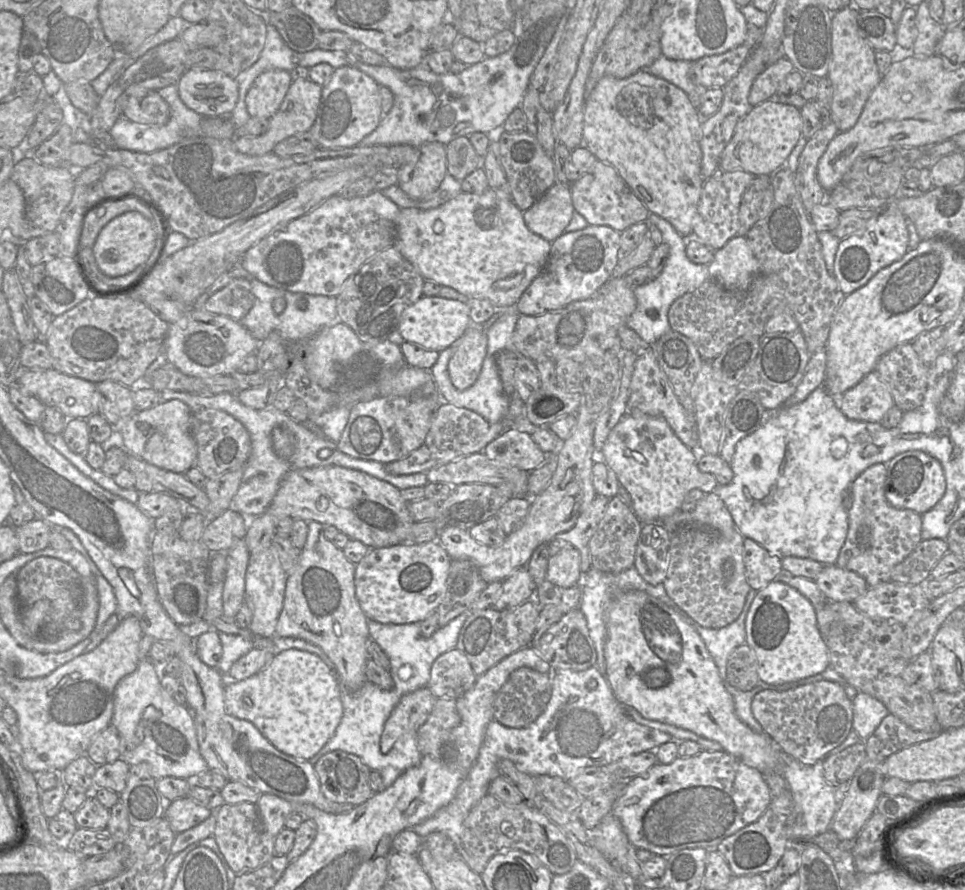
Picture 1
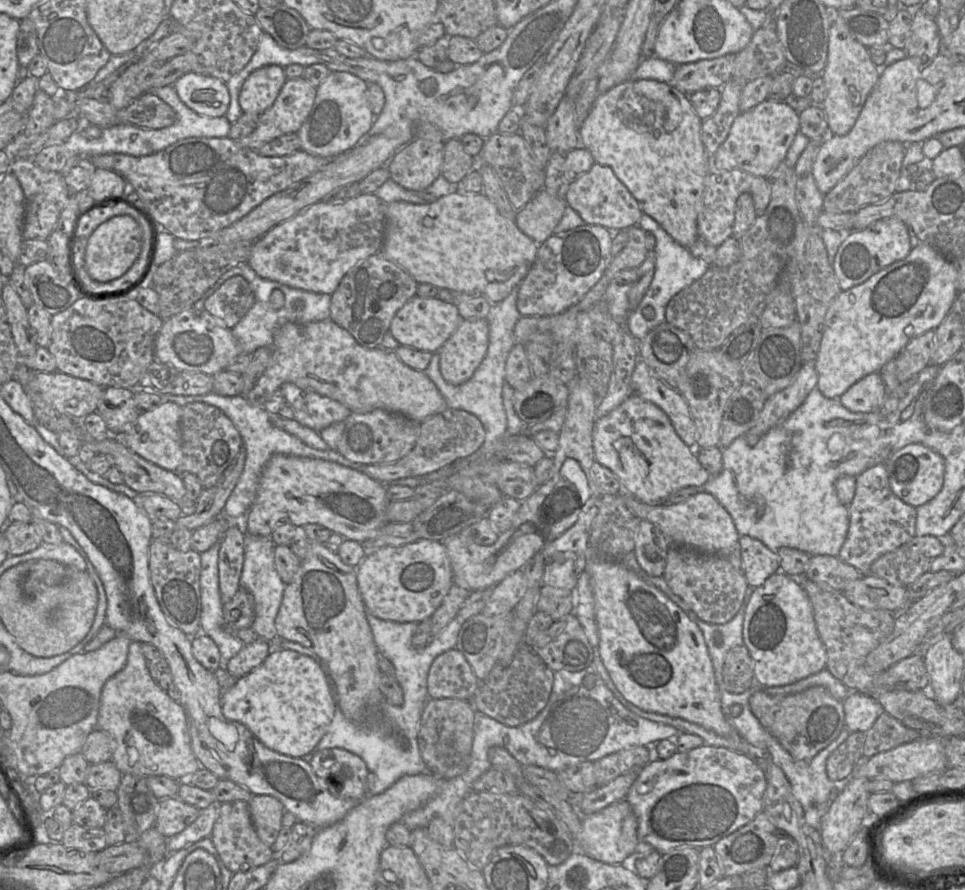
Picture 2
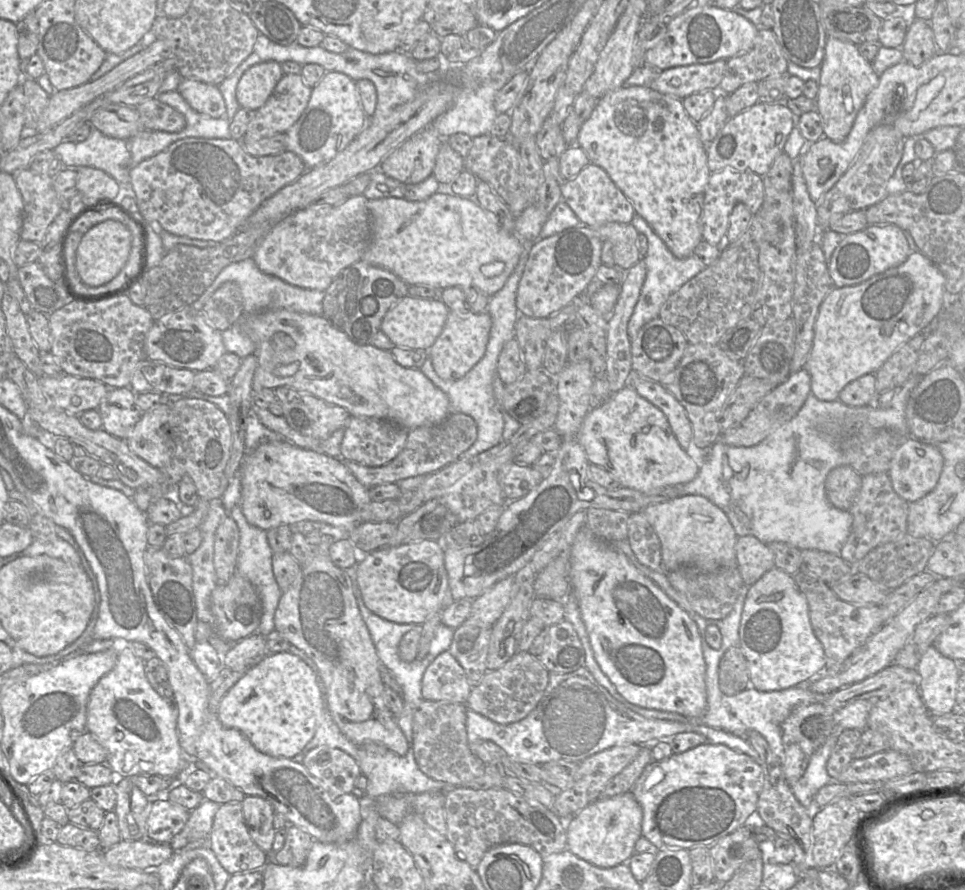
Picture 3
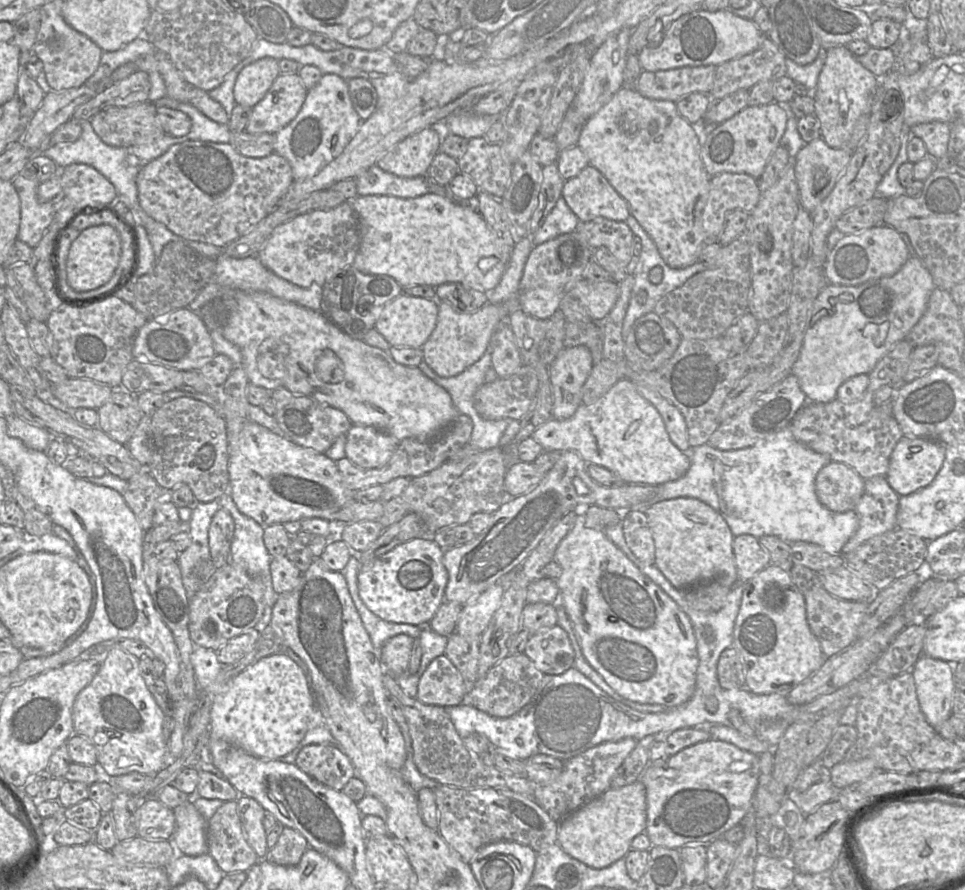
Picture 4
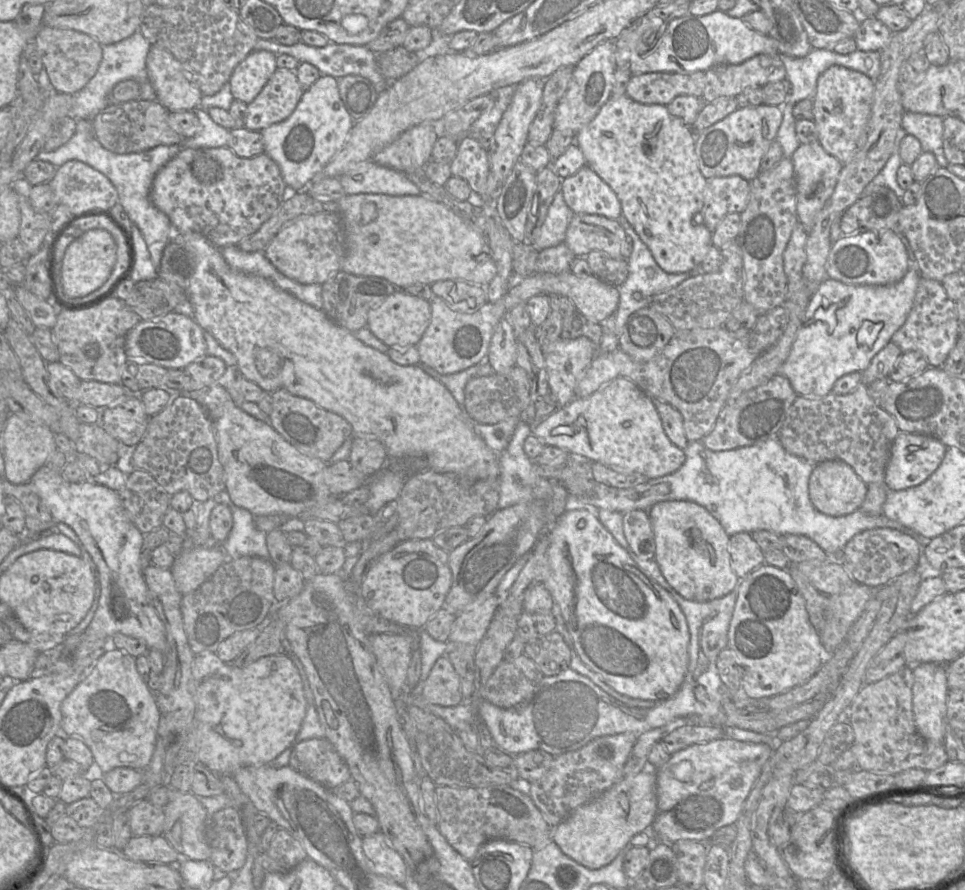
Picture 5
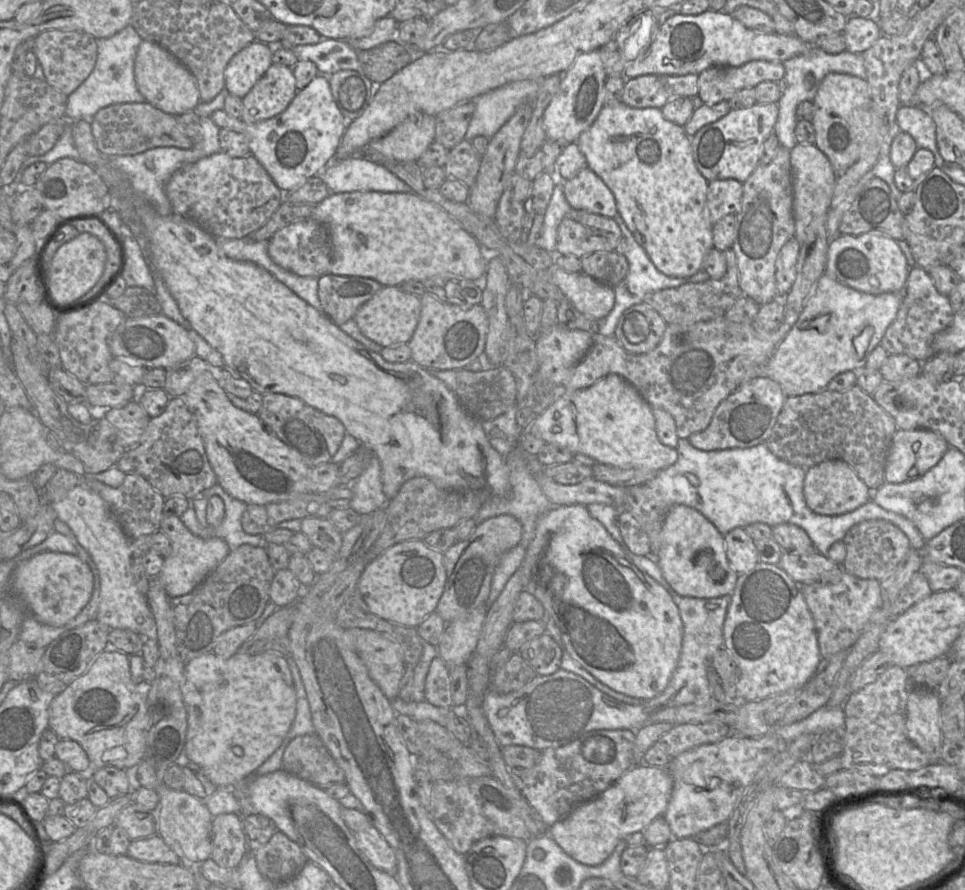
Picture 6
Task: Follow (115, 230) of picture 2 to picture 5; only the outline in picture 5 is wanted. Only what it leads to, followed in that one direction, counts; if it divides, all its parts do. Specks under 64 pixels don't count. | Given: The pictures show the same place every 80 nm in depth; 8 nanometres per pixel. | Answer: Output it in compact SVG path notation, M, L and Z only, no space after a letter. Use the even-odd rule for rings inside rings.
M92 229L82 233L66 249L61 267L55 264L56 268L56 292L63 301L82 299L100 289L110 277L115 266L117 257L117 245L112 235L104 229Z

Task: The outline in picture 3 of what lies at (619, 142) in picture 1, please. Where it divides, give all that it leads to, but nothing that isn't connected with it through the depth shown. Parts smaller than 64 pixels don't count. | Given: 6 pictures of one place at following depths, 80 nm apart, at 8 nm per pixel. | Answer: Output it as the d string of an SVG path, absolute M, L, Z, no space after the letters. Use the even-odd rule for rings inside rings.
M622 86L600 98L589 116L580 128L576 144L587 154L590 163L595 164L606 171L615 185L631 201L637 215L641 216L662 239L670 252L678 259L684 259L694 255L695 247L703 240L701 233L701 207L704 191L710 177L707 162L707 152L701 141L698 125L687 114L682 99L659 93L649 86Z

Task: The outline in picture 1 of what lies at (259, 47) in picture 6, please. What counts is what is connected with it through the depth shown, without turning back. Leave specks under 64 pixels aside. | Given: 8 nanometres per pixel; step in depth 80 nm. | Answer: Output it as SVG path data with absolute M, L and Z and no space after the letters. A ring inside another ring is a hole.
M280 69L268 70L256 77L245 97L250 117L269 119L274 115L292 81L290 72Z

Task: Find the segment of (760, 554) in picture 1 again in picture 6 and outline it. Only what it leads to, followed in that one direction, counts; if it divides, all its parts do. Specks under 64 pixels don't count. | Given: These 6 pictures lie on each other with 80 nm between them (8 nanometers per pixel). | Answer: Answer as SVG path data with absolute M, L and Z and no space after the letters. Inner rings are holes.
M734 528L724 535L725 549L732 570L738 575L744 574L759 562L754 540L744 528Z

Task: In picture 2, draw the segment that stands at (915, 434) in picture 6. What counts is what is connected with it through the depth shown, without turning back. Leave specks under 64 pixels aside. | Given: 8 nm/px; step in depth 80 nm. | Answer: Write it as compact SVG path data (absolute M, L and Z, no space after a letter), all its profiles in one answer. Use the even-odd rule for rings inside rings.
M909 444L893 452L885 462L891 491L904 503L917 508L934 498L944 481L944 460L934 450L919 444Z

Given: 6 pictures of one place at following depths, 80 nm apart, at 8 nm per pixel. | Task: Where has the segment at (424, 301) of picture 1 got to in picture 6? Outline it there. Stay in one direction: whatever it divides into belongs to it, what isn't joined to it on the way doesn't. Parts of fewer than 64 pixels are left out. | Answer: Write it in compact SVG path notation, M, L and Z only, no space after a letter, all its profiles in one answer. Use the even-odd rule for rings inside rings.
M383 286L357 310L354 320L367 338L384 348L407 344L416 329L420 312L420 297L404 292L398 286Z

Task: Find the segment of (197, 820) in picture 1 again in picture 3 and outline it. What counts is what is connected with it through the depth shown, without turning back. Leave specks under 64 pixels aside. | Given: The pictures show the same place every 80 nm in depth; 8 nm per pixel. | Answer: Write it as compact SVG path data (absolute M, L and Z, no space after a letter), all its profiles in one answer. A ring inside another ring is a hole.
M167 793L160 798L150 798L151 808L147 818L147 839L157 843L169 843L185 826L190 817L190 811L185 807L173 803L167 798Z

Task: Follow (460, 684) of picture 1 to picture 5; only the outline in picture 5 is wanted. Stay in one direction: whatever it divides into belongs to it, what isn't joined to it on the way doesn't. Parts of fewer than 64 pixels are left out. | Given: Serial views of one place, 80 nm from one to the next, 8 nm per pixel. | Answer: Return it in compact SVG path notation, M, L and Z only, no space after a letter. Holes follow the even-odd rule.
M446 655L438 658L432 666L421 697L428 703L444 707L463 702L459 677Z

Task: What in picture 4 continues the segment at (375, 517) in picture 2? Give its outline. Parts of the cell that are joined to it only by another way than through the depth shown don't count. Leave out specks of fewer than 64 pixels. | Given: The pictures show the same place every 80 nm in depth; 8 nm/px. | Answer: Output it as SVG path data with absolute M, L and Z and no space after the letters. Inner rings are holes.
M251 420L244 425L236 440L228 443L228 450L229 493L239 511L263 527L313 517L332 521L341 507L352 500L352 491L345 485L335 461L324 453L295 444Z

